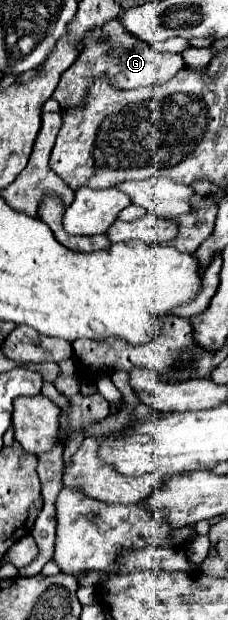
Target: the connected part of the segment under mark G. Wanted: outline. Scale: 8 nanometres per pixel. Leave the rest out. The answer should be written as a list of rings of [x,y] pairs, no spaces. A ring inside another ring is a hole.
[[[119,16],[105,22],[103,26],[87,30],[81,42],[83,42],[83,48],[79,50],[77,60],[61,74],[59,84],[55,92],[51,94],[51,98],[61,104],[61,110],[83,106],[89,96],[91,84],[99,80],[101,76],[105,76],[109,84],[117,90],[133,90],[141,86],[165,84],[169,78],[173,78],[173,74],[177,74],[185,66],[181,54],[155,52],[145,40],[139,40],[137,36],[129,34],[123,28]]]

